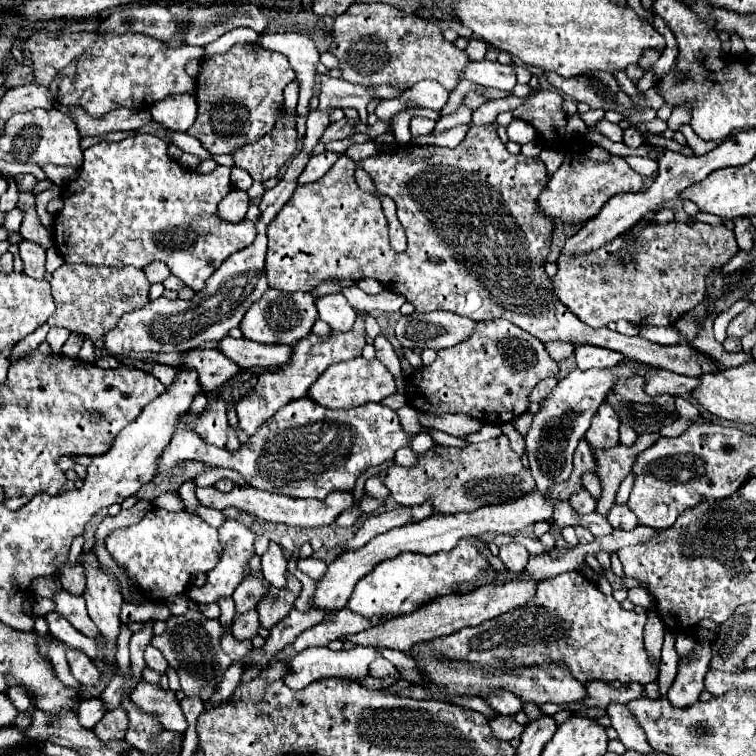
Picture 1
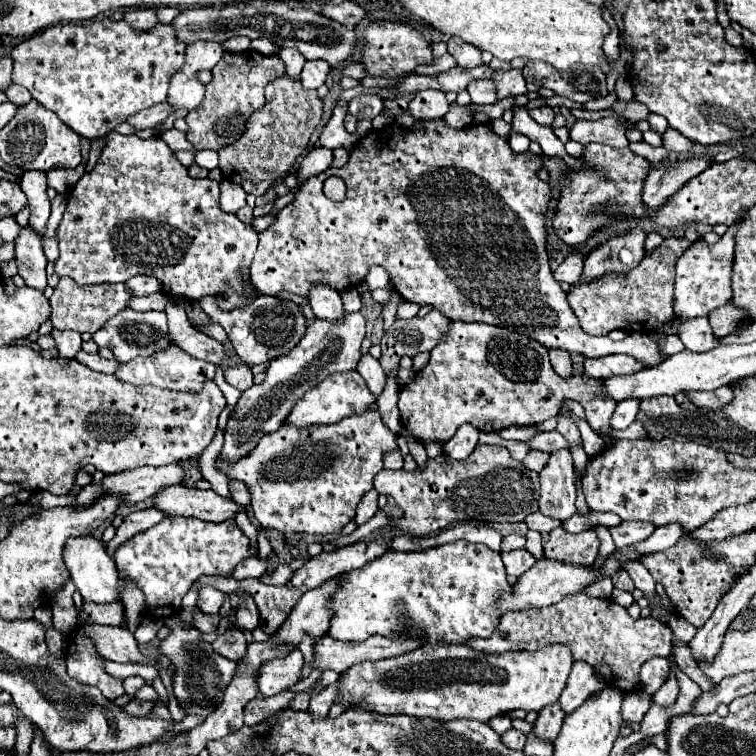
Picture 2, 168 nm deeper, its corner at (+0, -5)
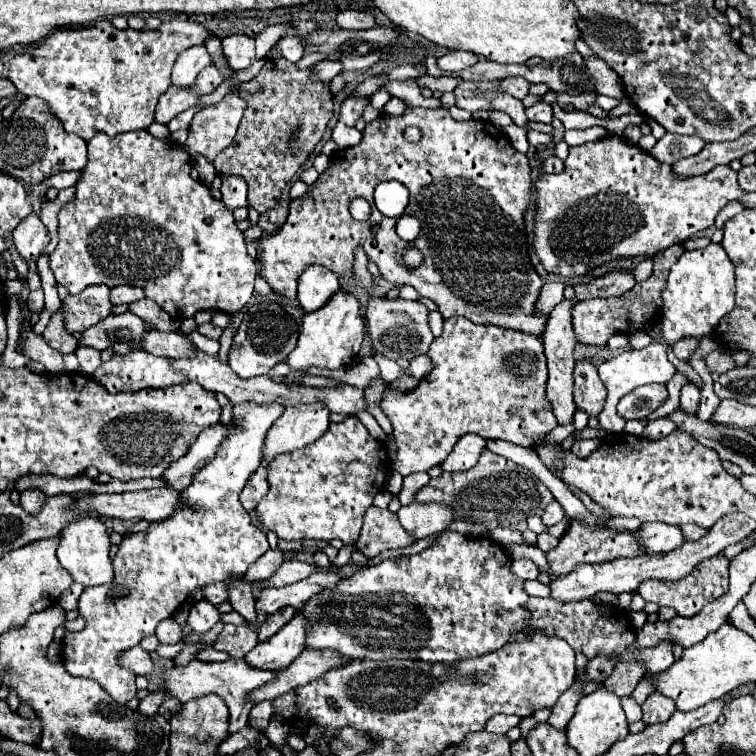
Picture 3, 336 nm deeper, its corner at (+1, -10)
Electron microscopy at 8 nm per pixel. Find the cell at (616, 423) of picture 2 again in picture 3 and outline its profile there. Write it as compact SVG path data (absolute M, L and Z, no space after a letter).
M652 383L638 387L636 391L628 393L624 399L618 403L618 415L628 421L628 419L644 419L650 413L654 413L664 401L668 399L668 389L666 385Z

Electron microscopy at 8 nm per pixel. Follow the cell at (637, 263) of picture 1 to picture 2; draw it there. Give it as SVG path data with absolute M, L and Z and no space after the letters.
M665 238L661 242L661 246L657 246L651 254L647 254L637 268L633 268L633 272L629 274L605 274L601 278L583 282L583 284L573 284L567 292L567 302L571 306L571 310L575 312L575 316L579 318L581 328L591 334L591 336L605 336L611 330L625 330L625 332L641 332L641 334L653 334L657 330L657 326L667 324L673 320L675 316L675 298L673 298L673 290L675 290L675 262L677 258L683 254L683 250L687 250L693 242L687 238Z

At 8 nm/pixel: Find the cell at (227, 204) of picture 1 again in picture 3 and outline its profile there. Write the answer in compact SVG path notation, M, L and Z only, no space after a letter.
M220 175L222 179L222 199L224 205L228 209L236 209L236 207L246 207L246 183L242 177L238 175Z

